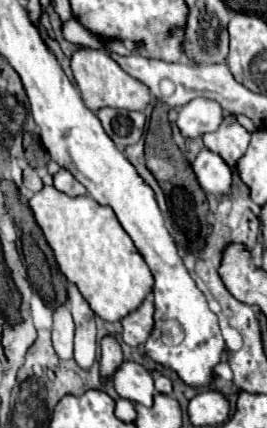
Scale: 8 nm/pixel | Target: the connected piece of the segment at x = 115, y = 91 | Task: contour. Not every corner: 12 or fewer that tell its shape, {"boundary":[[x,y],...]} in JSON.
{"boundary":[[77,49],[71,71],[91,111],[143,111],[147,85],[103,49]]}

